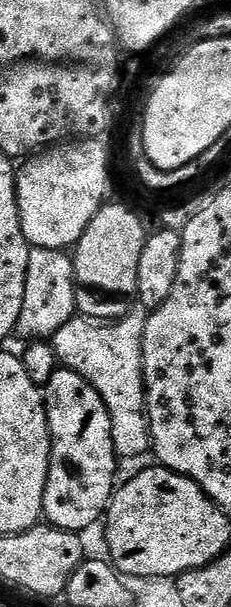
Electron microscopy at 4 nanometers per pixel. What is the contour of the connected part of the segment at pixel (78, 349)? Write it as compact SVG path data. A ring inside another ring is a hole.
M134 306L126 316L112 322L90 320L74 315L51 337L58 365L78 372L95 390L111 414L111 434L118 457L141 456L151 448L149 414L145 406L145 375L143 374L143 334L146 309Z

